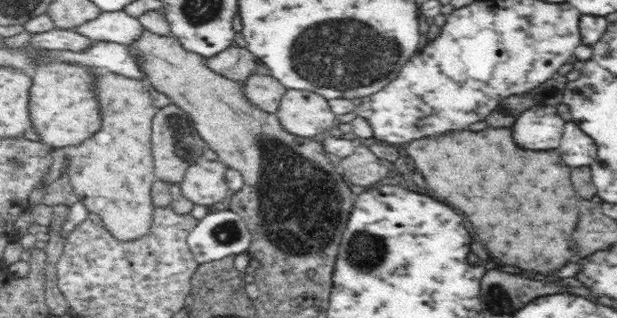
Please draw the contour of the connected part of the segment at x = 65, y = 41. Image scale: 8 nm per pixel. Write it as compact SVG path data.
M54 29L50 32L34 33L28 42L39 49L63 49L64 51L84 51L92 45L92 40L72 30Z

